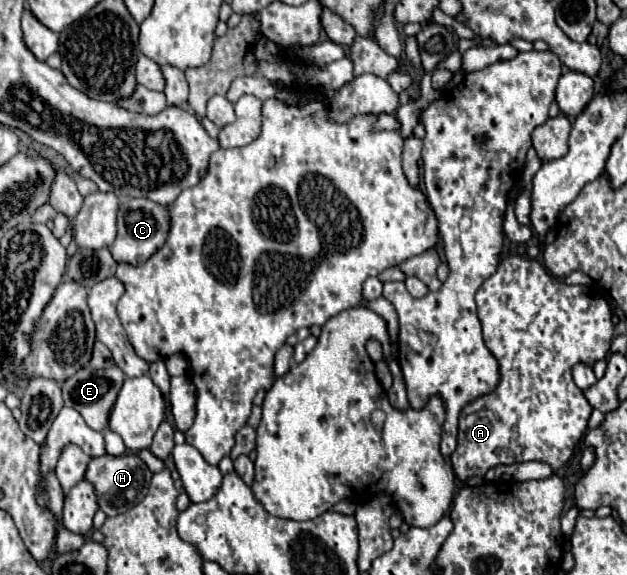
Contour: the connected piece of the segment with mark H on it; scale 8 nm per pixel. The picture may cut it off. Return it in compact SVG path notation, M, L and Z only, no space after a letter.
M124 453L120 457L102 455L102 457L94 457L90 461L84 479L88 479L96 487L100 509L112 517L112 515L120 515L124 511L128 511L130 507L138 505L146 497L148 485L152 479L152 471L134 453Z

